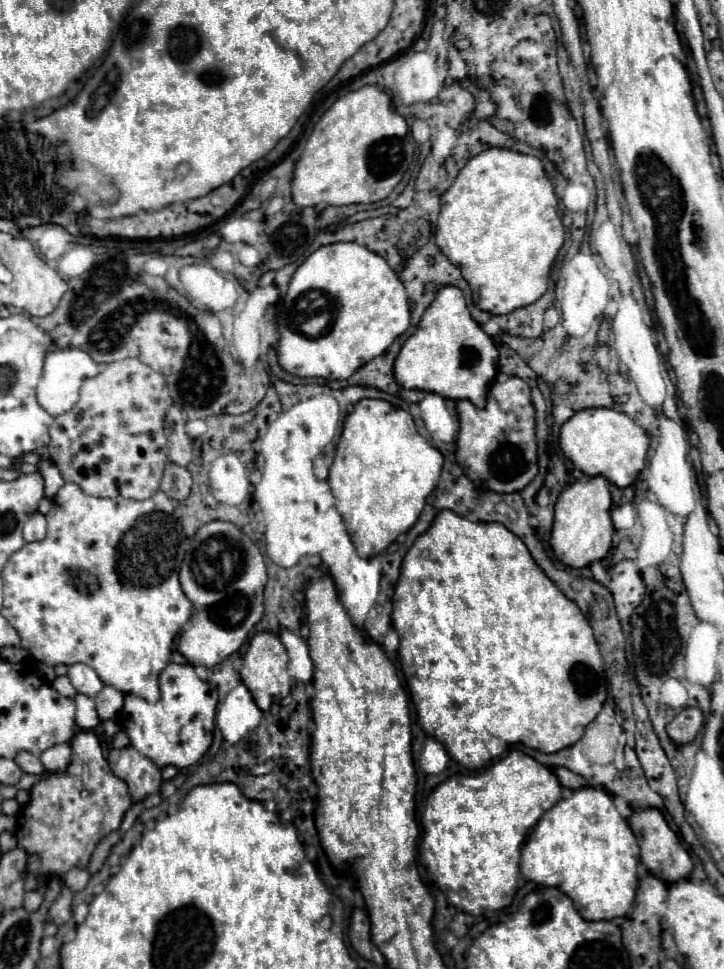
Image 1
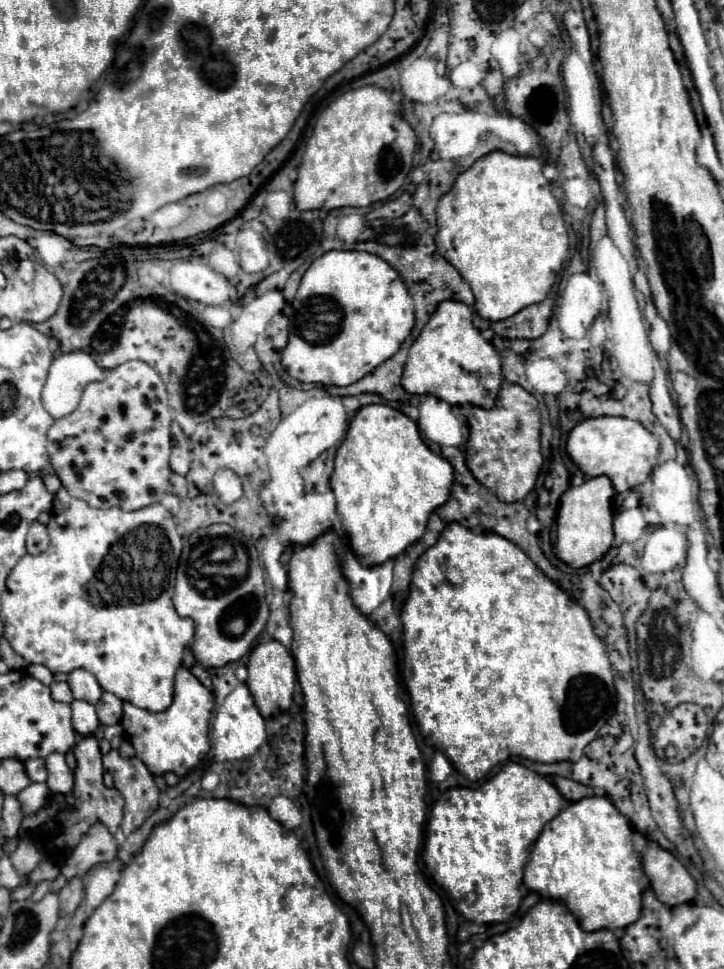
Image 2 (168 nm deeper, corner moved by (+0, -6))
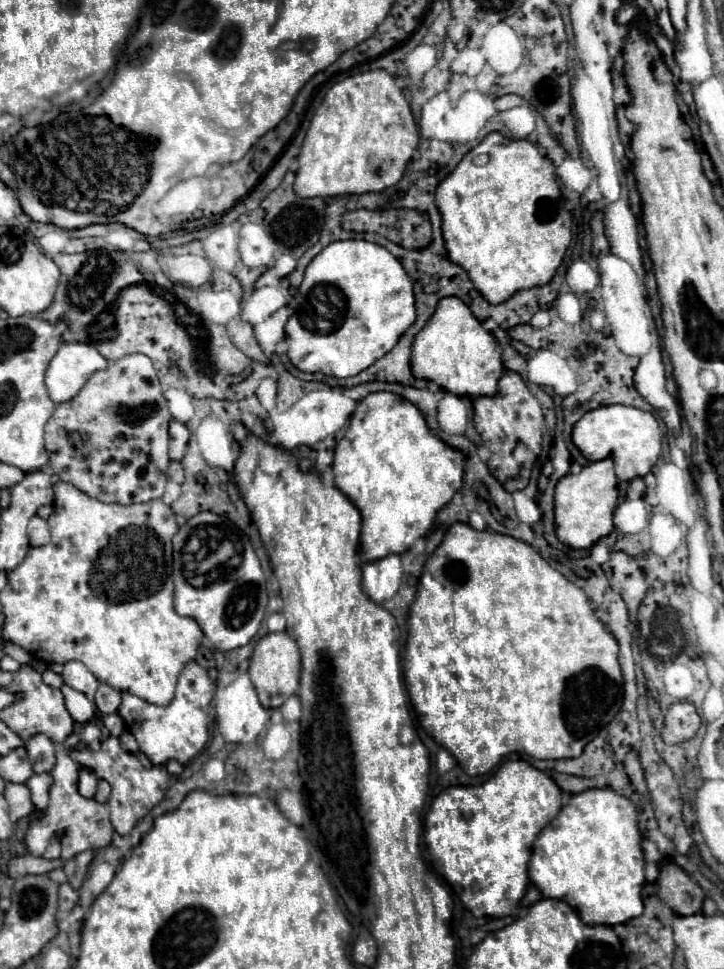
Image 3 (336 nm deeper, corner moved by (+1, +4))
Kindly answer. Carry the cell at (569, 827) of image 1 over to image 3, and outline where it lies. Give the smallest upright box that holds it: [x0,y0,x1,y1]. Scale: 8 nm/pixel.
[529,787,645,925]

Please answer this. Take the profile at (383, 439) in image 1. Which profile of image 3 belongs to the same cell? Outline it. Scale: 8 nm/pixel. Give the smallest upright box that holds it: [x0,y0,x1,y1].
[333,391,463,561]

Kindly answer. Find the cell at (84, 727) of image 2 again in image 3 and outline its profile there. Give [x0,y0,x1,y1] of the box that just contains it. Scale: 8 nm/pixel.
[61,685,95,723]

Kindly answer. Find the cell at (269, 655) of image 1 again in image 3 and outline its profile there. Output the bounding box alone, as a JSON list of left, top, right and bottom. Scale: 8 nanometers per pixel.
[249,633,301,707]

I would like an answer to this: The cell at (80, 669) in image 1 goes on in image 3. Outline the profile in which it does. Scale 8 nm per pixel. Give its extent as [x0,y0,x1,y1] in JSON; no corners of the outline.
[61,661,99,699]

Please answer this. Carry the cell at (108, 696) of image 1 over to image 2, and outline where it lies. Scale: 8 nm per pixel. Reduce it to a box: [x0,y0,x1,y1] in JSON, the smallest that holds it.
[96,693,122,725]

